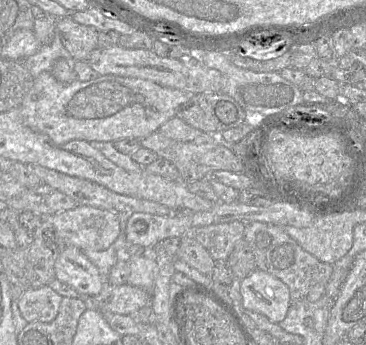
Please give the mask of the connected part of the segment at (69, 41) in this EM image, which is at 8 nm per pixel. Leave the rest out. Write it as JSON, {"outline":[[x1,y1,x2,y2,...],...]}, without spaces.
{"outline":[[71,16,56,20,57,32,63,45,72,56,72,60,86,60,98,47,98,30,94,27,80,24]]}

